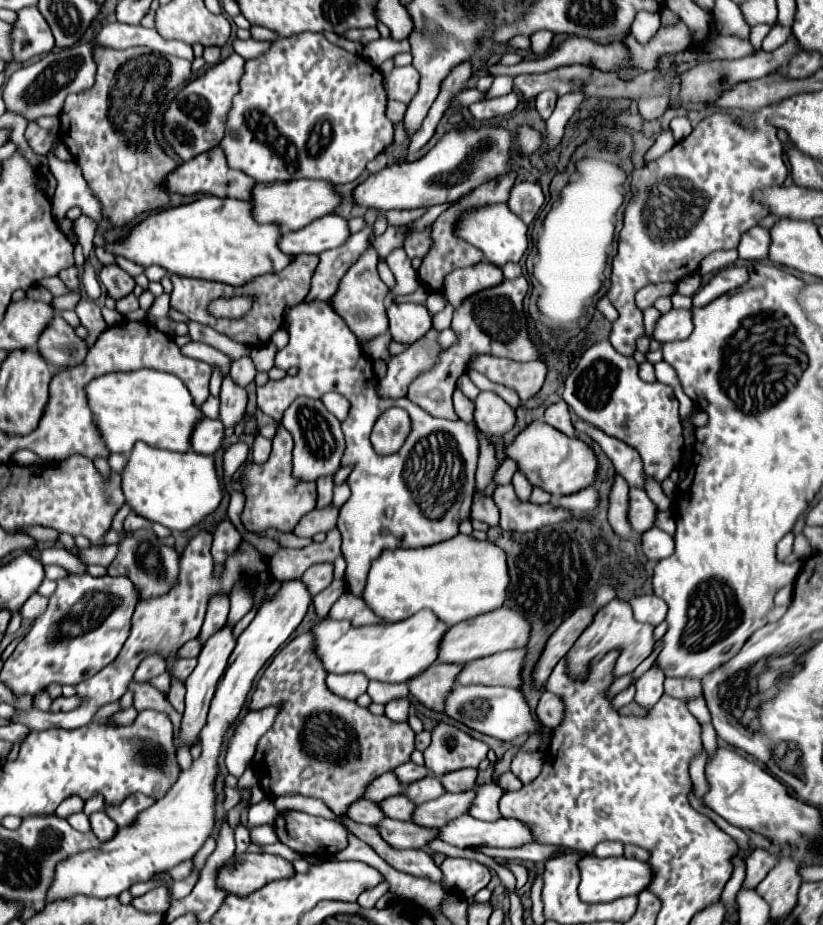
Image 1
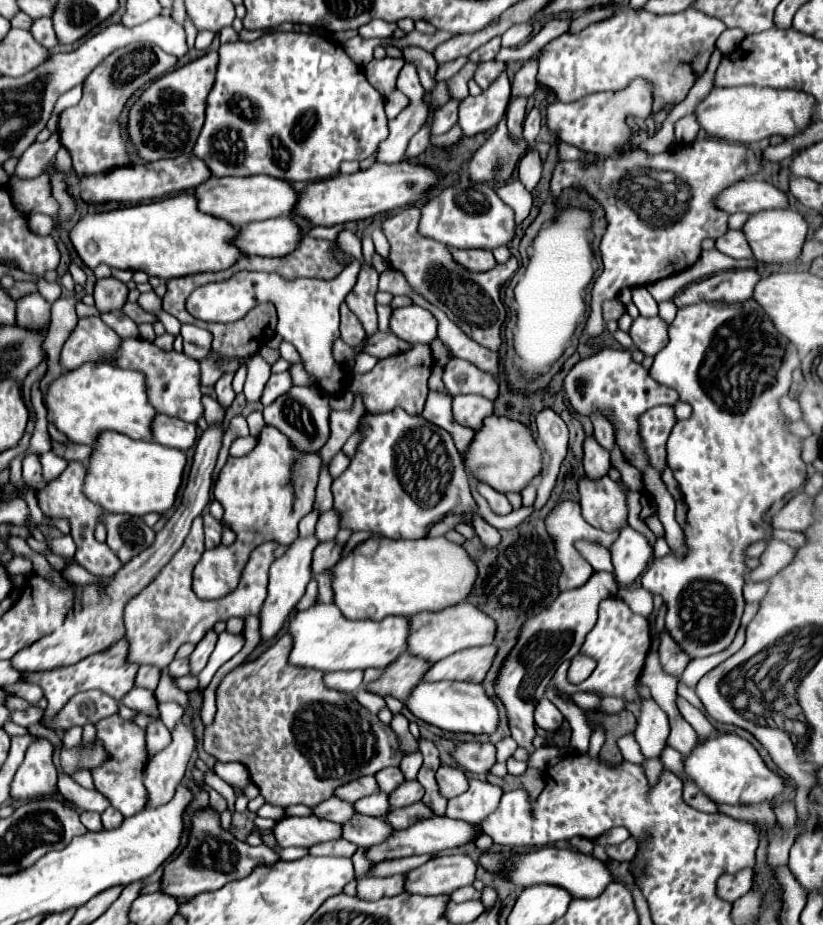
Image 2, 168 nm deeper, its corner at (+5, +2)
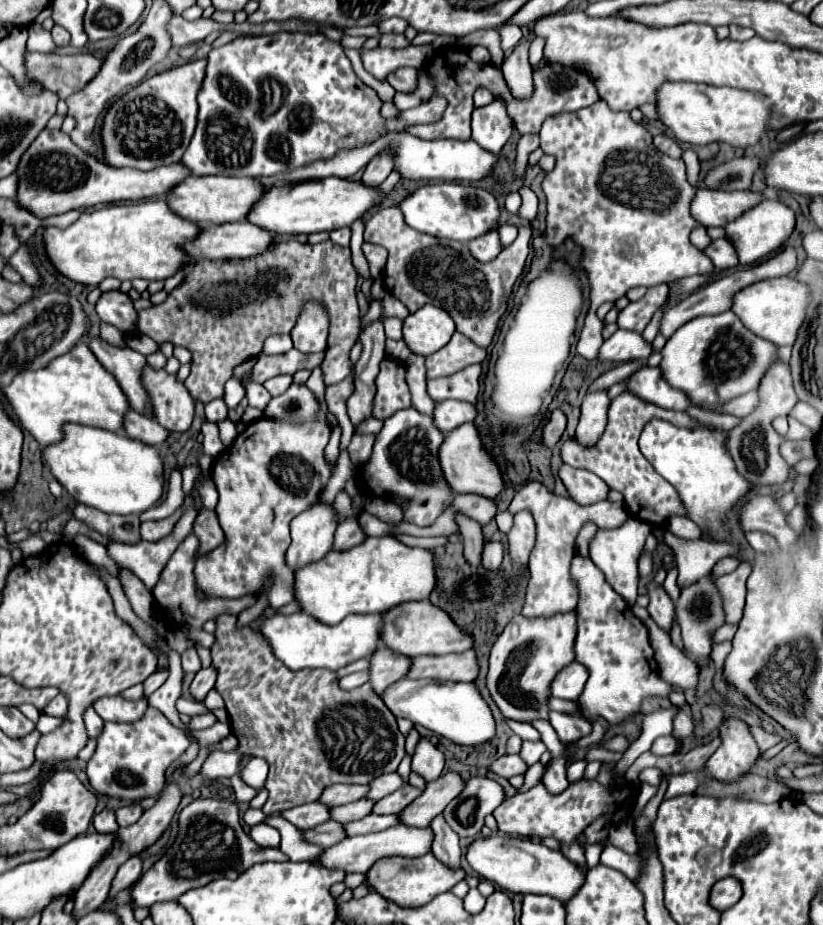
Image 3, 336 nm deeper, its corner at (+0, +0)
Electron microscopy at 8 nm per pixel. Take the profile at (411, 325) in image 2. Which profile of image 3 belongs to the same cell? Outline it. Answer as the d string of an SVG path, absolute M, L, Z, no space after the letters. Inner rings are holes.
M424 305L404 319L404 343L412 353L432 355L442 349L454 333L452 317L434 305Z

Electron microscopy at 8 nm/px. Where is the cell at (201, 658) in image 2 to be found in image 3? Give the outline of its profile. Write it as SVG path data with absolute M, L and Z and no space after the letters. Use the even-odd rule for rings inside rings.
M208 667L208 669L200 669L190 685L190 693L192 697L198 701L198 703L204 703L208 691L214 687L216 683L216 675L214 675L214 669Z

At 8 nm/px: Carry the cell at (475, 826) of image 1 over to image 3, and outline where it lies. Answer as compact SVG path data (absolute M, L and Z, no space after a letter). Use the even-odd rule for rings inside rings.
M394 825L394 827L388 827L378 833L360 835L360 837L346 837L340 843L324 849L318 855L318 859L314 859L314 863L320 863L326 869L336 869L336 871L344 871L344 873L366 873L370 869L370 865L374 865L382 857L394 857L394 855L420 857L420 855L426 855L430 851L432 839L434 839L434 833L430 827L416 829L416 827L406 827L406 825Z

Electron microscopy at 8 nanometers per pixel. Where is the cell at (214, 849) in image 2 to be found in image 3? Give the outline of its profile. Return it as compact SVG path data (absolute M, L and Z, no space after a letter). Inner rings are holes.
M196 799L178 813L178 833L164 855L134 883L130 897L134 907L152 907L154 903L176 901L182 893L202 887L214 879L234 879L248 867L266 861L288 861L278 847L256 845L240 827L238 807L226 799Z

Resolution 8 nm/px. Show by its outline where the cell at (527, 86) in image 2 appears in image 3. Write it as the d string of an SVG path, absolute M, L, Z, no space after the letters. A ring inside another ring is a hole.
M536 37L530 45L530 65L536 67L542 61L542 57L544 57L544 39Z

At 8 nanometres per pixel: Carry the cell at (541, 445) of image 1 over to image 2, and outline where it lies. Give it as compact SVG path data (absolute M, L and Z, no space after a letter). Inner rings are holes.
M487 417L485 425L475 431L475 439L467 451L465 467L479 481L489 483L493 489L501 493L523 491L545 471L545 451L537 445L537 437L531 435L531 429L521 421L513 421L507 417Z

